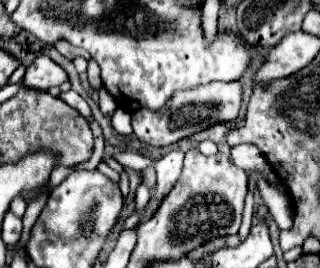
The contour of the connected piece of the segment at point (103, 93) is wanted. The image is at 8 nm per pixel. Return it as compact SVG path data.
M100 90L98 92L98 96L100 96L100 110L102 110L102 114L104 116L112 116L114 114L114 110L118 108L118 104L116 104L116 100L108 94L108 90Z

